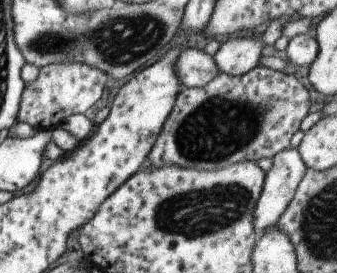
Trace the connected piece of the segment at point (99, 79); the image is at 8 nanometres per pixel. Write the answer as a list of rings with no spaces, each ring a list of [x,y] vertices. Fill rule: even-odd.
[[[85,63],[50,64],[39,70],[38,79],[27,84],[18,114],[19,121],[25,121],[44,131],[56,130],[67,117],[84,113],[100,100],[106,87],[107,75]]]

